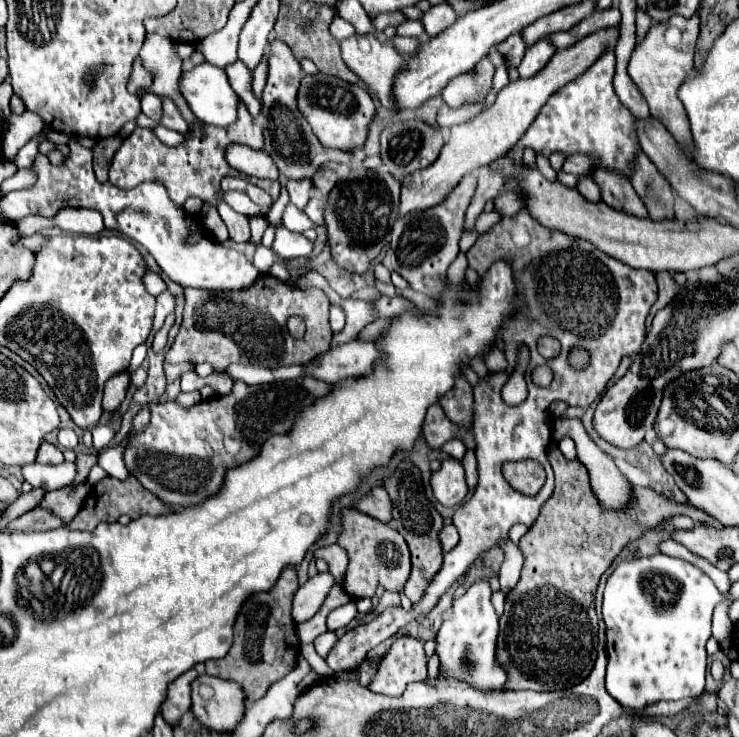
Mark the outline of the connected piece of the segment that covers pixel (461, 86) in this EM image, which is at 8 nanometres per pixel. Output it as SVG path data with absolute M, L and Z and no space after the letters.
M483 57L475 69L455 77L443 91L441 97L449 107L459 107L461 103L471 103L473 99L483 99L491 91L495 65L489 57Z

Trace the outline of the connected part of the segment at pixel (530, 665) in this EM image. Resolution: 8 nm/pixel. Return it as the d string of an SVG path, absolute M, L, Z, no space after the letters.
M550 447L549 449L549 463L551 463L551 467L553 467L553 471L555 471L555 489L553 489L553 495L549 497L549 501L543 505L543 509L541 509L541 515L537 517L537 521L529 527L529 531L523 535L523 539L519 541L519 547L521 547L521 551L523 551L523 557L525 557L525 563L523 563L523 571L521 571L521 579L519 579L519 583L515 585L515 589L507 595L507 603L505 603L505 613L501 615L501 633L499 633L499 641L497 641L497 659L499 659L499 663L501 663L501 667L507 671L507 675L509 675L509 679L507 679L507 687L505 689L533 689L533 691L555 691L555 689L559 689L559 687L573 687L575 683L579 683L579 681L583 681L589 673L591 673L591 669L593 669L593 663L595 663L595 655L597 655L597 613L595 613L595 591L597 591L597 583L599 583L599 577L607 571L607 567L613 563L613 559L621 553L621 549L627 545L627 543L631 543L631 541L635 541L637 537L641 537L647 529L651 529L651 527L655 527L663 517L669 517L669 515L689 515L689 517L693 517L693 519L697 519L697 521L707 521L709 517L701 511L701 509L695 509L695 507L687 507L687 505L683 505L683 503L675 503L675 501L671 501L671 499L665 499L665 497L659 497L653 489L649 489L649 487L637 487L637 485L631 485L631 501L629 501L629 505L627 507L623 507L623 509L605 509L603 505L601 505L601 501L597 499L597 495L593 493L593 489L591 489L591 483L589 483L589 471L587 471L587 467L581 463L581 461L577 461L577 459L573 459L573 461L569 461L569 459L565 459L563 457L563 453L557 449L557 447Z

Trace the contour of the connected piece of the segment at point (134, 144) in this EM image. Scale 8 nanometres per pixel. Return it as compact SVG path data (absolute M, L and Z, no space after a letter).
M241 103L239 105L239 119L235 125L231 127L211 127L211 125L203 125L203 123L193 123L187 139L183 145L177 147L169 147L165 143L161 143L155 133L151 129L141 129L135 127L135 131L123 141L123 145L117 149L113 163L111 163L111 171L109 171L109 181L115 187L121 189L129 189L129 187L137 187L139 183L161 183L167 193L169 199L177 205L183 207L183 203L187 201L187 197L199 197L211 205L217 205L215 195L221 191L219 183L223 177L233 175L233 177L241 177L245 181L253 181L255 185L259 185L261 189L265 189L273 201L279 195L279 181L267 181L267 179L253 179L247 177L235 169L229 167L227 159L225 159L225 149L233 143L239 145L249 145L251 149L263 149L263 129L259 127L259 123L251 117L251 113L247 111L247 107Z

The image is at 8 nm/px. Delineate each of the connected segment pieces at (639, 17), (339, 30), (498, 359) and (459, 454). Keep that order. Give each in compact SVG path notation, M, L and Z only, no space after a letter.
M637 8L636 11L636 45L645 38L650 29L652 19L645 10Z
M339 15L331 21L331 25L329 25L329 31L331 31L331 35L335 37L335 39L347 39L347 37L351 37L353 33L355 33L355 27L349 23L349 21L345 21L345 19L341 19Z
M493 345L493 349L485 355L485 365L487 365L489 371L503 371L507 367L505 355L499 351L499 347Z
M451 439L451 441L447 441L447 443L443 445L443 451L445 451L449 457L463 459L463 455L465 455L467 447L465 447L465 443L463 443L461 439Z

